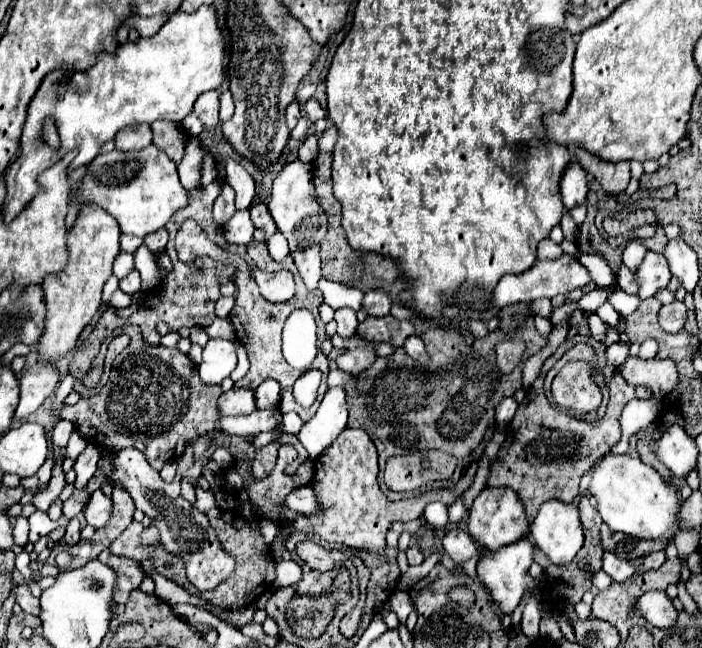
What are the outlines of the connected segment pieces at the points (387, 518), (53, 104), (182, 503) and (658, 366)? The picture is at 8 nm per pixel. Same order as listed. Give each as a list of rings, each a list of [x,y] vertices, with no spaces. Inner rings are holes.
[[[345,429],[333,441],[333,445],[327,447],[327,451],[323,451],[315,461],[315,475],[311,481],[311,489],[317,497],[319,511],[315,515],[299,515],[293,521],[293,531],[303,531],[303,533],[311,531],[329,543],[341,543],[347,547],[379,553],[385,549],[385,533],[391,527],[391,523],[417,519],[423,513],[425,505],[431,501],[441,501],[449,507],[463,491],[469,489],[469,485],[475,479],[477,467],[479,463],[471,463],[453,489],[433,489],[417,497],[393,503],[383,495],[377,483],[379,469],[377,469],[375,445],[371,443],[371,439],[365,435],[363,429]]]
[[[199,7],[197,13],[177,11],[153,37],[137,43],[123,43],[115,55],[99,53],[97,65],[65,77],[63,71],[45,75],[27,109],[27,121],[21,135],[21,157],[7,167],[7,199],[3,205],[5,221],[13,221],[17,213],[37,193],[37,173],[51,167],[59,157],[77,149],[69,171],[89,165],[101,145],[131,123],[153,123],[157,119],[181,123],[191,111],[197,97],[217,89],[223,83],[225,35],[219,27],[215,7]],[[53,117],[59,129],[61,147],[55,151],[41,139],[43,119]]]
[[[137,449],[119,451],[113,457],[113,465],[115,479],[111,483],[121,483],[131,493],[133,501],[137,501],[137,509],[141,509],[159,529],[163,547],[171,553],[179,553],[179,557],[185,561],[187,577],[197,589],[209,591],[211,587],[217,587],[223,579],[227,579],[227,575],[231,575],[231,571],[235,569],[235,559],[231,559],[231,555],[227,555],[215,543],[215,531],[211,531],[205,513],[199,513],[189,501],[181,497],[179,477],[175,477],[171,483],[165,483]]]
[[[627,357],[619,367],[619,373],[627,379],[627,383],[643,385],[653,391],[657,399],[667,395],[677,383],[675,363],[671,359],[639,359]]]

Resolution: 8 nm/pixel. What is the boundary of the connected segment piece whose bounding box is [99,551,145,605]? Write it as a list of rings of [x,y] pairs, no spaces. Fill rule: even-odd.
[[[103,551],[99,555],[99,559],[109,565],[111,569],[115,569],[115,595],[113,601],[117,601],[119,605],[125,605],[129,599],[129,593],[139,589],[139,583],[143,581],[143,571],[137,561],[132,559],[125,559],[125,557],[115,557],[109,551]]]

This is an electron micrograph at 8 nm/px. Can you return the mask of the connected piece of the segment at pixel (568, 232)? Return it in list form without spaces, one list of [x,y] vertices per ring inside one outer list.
[[[567,211],[563,213],[561,229],[563,229],[563,233],[565,233],[565,239],[567,239],[567,241],[575,241],[575,223],[573,223],[573,219],[569,217],[569,213],[567,213]]]

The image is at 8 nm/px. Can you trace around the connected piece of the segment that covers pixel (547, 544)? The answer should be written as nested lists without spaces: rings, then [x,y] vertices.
[[[547,501],[531,525],[535,545],[555,565],[567,565],[583,545],[583,525],[577,503]]]

